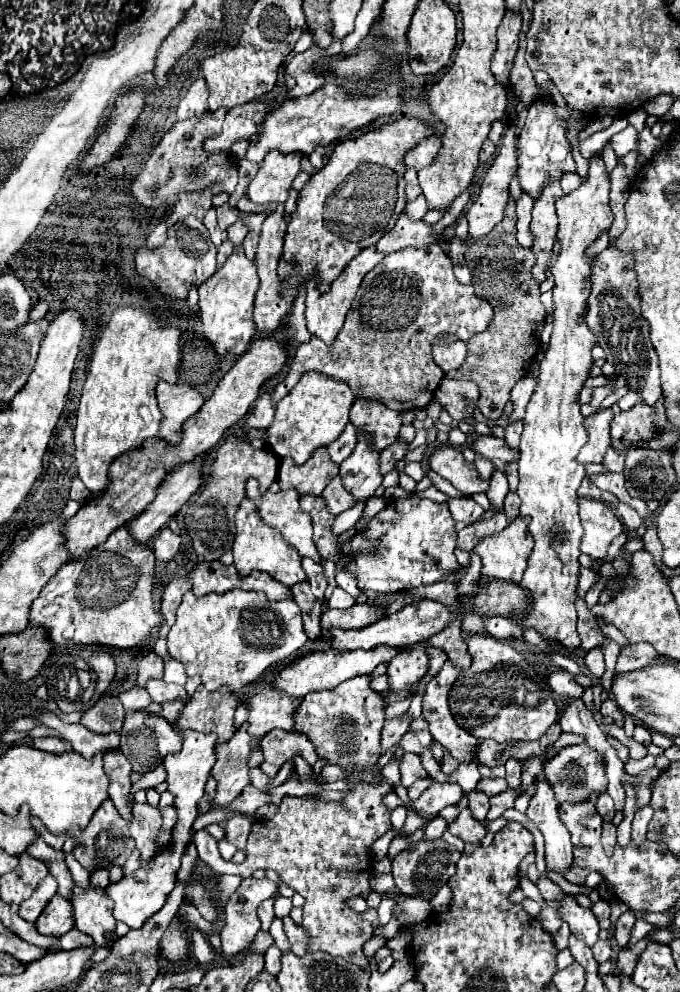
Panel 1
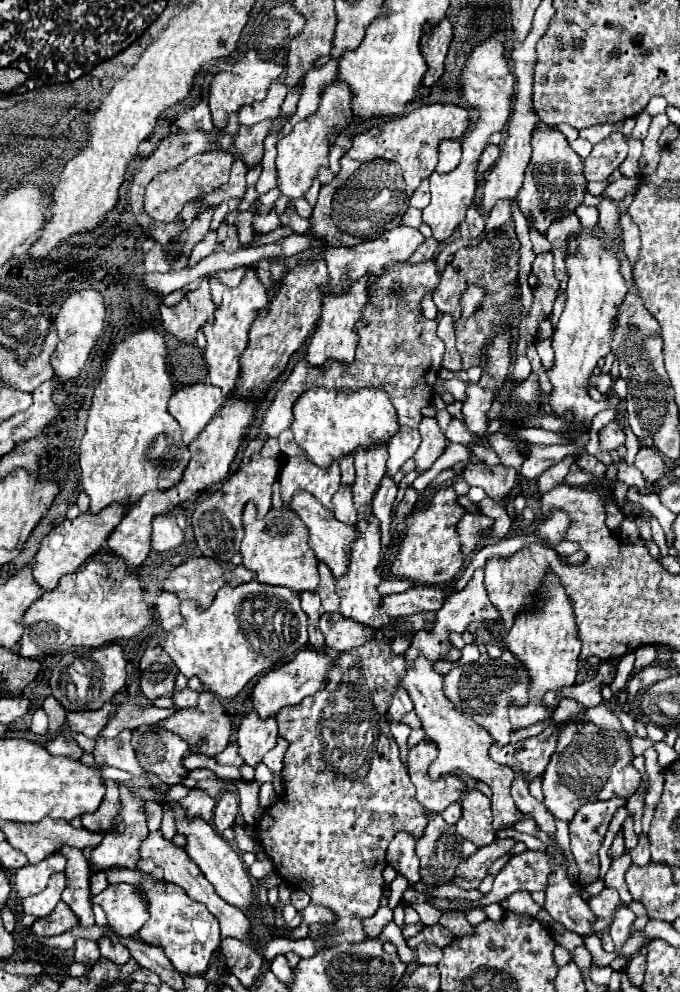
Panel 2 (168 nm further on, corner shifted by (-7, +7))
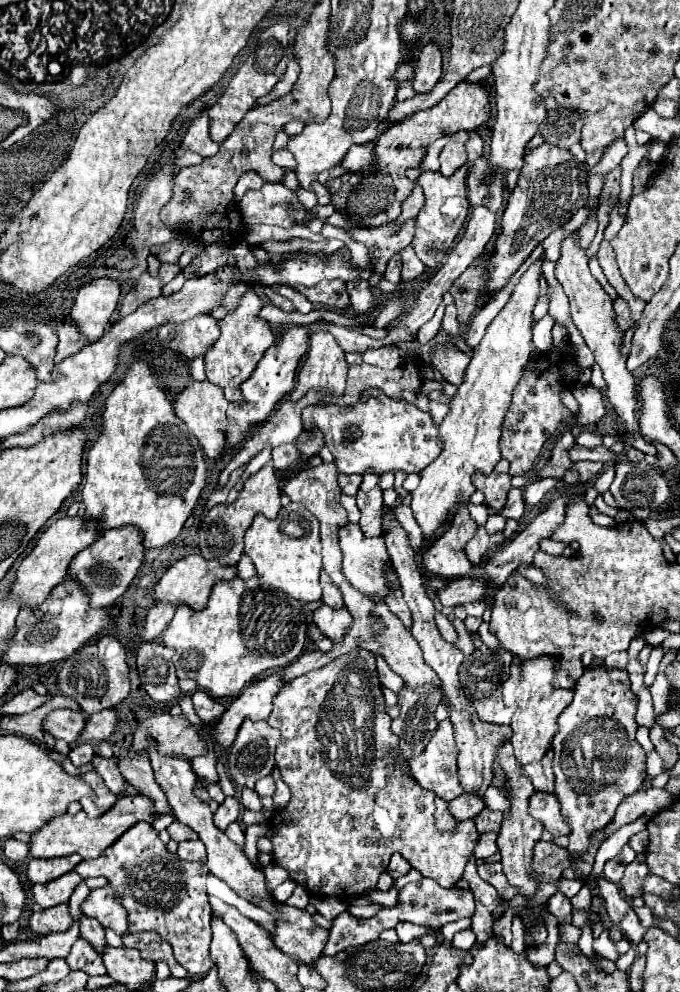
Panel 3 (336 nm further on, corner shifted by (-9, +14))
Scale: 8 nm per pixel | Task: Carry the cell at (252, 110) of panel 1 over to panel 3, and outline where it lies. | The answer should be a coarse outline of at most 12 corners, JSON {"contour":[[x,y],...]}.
{"contour":[[288,62],[284,76],[258,104],[286,96],[298,80],[298,62]]}

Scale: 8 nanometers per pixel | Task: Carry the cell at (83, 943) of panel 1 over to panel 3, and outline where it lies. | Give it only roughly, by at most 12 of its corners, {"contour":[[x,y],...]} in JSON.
{"contour":[[82,938],[66,958],[70,970],[106,974],[100,954]]}

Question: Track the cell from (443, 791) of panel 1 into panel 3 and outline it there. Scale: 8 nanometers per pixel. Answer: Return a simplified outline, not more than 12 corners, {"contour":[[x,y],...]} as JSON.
{"contour":[[394,854],[388,872],[396,880],[410,872],[410,864]]}

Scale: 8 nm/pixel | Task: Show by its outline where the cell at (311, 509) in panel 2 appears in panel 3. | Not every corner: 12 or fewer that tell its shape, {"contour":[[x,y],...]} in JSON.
{"contour":[[358,524],[340,528],[346,580],[366,596],[388,596],[384,538]]}

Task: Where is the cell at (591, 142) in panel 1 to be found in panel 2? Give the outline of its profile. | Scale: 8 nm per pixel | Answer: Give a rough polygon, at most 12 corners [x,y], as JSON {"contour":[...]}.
{"contour":[[578,137],[572,141],[574,149],[582,159],[590,155],[592,143]]}

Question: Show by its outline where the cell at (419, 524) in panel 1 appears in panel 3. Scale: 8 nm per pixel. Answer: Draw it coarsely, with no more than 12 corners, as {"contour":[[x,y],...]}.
{"contour":[[462,506],[428,550],[424,566],[438,578],[464,578],[464,552],[478,524]]}

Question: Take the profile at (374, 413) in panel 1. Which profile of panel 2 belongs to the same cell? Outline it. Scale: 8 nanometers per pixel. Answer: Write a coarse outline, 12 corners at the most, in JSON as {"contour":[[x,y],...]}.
{"contour":[[388,447],[358,449],[352,485],[358,511],[386,473]]}

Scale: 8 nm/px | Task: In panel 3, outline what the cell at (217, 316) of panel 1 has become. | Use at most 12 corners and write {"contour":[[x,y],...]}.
{"contour":[[252,288],[218,322],[208,380],[242,404],[240,384],[276,342]]}

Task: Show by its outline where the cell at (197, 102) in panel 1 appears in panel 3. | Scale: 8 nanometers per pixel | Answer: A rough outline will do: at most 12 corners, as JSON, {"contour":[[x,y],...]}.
{"contour":[[200,116],[188,128],[184,150],[204,158],[218,152],[210,140],[210,120]]}

